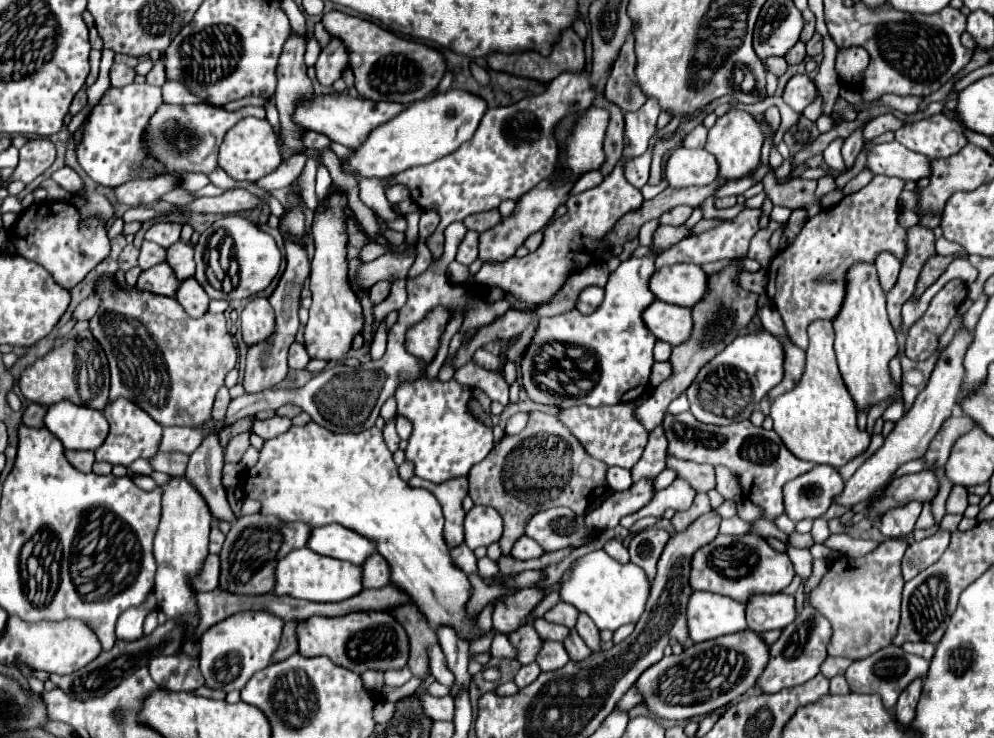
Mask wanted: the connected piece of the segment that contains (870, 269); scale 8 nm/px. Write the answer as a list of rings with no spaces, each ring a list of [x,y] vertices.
[[[856,262],[850,266],[850,270],[846,270],[846,302],[842,304],[838,318],[832,322],[836,332],[834,350],[838,366],[858,408],[872,406],[896,392],[890,380],[888,362],[896,356],[898,342],[886,314],[886,294],[880,288],[882,286],[878,282],[874,264]]]

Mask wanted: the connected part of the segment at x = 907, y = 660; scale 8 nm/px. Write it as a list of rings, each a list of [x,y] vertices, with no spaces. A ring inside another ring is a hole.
[[[888,646],[888,648],[882,648],[866,658],[860,658],[860,660],[854,660],[850,664],[850,668],[846,670],[846,680],[850,684],[850,690],[852,692],[860,692],[860,694],[872,694],[872,692],[878,692],[882,696],[882,702],[884,706],[890,710],[900,692],[914,680],[914,678],[924,678],[928,672],[928,660],[920,658],[920,656],[914,656],[914,654],[906,654],[900,646]]]

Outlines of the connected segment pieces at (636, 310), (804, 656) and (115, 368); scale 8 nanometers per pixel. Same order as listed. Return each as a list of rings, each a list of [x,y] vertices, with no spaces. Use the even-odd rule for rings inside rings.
[[[652,256],[624,260],[610,274],[604,302],[594,314],[584,316],[578,310],[570,310],[560,316],[540,318],[532,342],[520,362],[520,382],[534,402],[568,408],[574,404],[622,404],[642,398],[650,382],[650,370],[654,364],[652,348],[656,342],[654,334],[650,334],[642,322],[642,310],[656,300],[648,288],[652,274]],[[558,344],[568,348],[558,348]],[[536,364],[552,370],[552,374],[546,370],[548,380],[534,378]]]
[[[804,606],[804,610],[796,616],[796,620],[786,626],[780,634],[780,638],[770,646],[770,660],[766,664],[766,670],[758,676],[758,686],[764,694],[768,692],[780,692],[782,688],[798,686],[808,682],[820,672],[820,664],[826,658],[826,644],[830,640],[830,622],[818,614],[814,608]]]
[[[100,276],[94,294],[100,296],[100,308],[90,320],[90,332],[110,362],[110,402],[122,396],[148,412],[160,426],[204,426],[210,422],[214,396],[224,386],[224,376],[238,362],[238,350],[228,334],[226,316],[206,314],[202,318],[190,318],[174,298],[142,292],[138,286],[122,288],[114,276]]]

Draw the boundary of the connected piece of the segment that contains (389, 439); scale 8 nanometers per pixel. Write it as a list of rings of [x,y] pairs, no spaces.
[[[392,418],[390,422],[386,422],[386,426],[384,426],[382,432],[384,432],[384,442],[386,442],[386,446],[388,446],[392,452],[396,452],[400,438],[398,438],[396,428],[394,428],[394,418]]]

